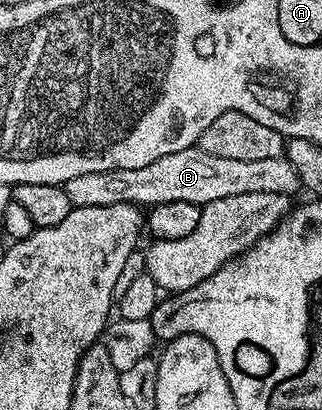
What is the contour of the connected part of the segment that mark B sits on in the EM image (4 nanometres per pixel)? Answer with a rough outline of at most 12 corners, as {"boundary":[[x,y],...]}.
{"boundary":[[200,145],[143,169],[79,173],[74,207],[302,190],[284,155],[215,157]]}

